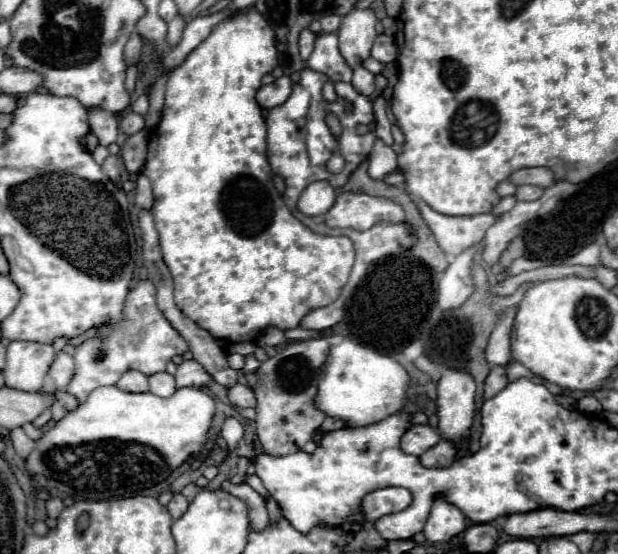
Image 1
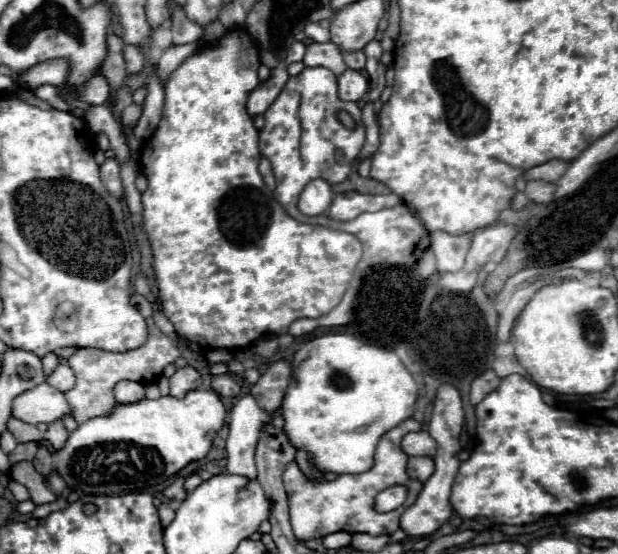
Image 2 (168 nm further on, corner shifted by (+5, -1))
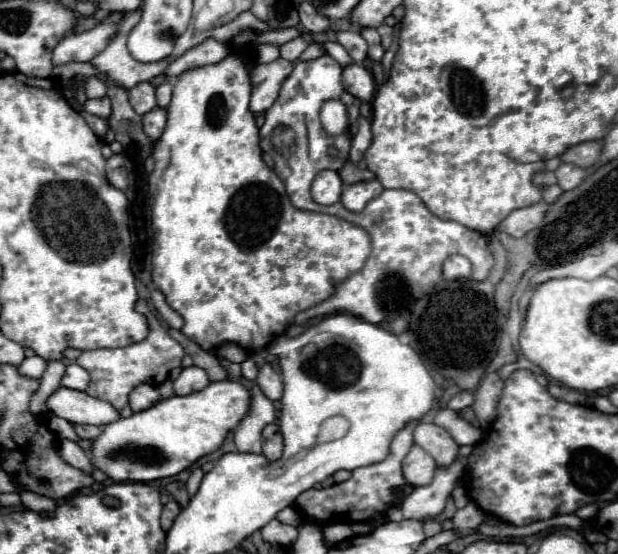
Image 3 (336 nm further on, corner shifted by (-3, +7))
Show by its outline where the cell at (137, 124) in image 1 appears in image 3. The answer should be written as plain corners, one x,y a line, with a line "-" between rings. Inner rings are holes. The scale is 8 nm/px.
139,83
129,91
129,101
133,105
133,109
139,115
145,115
147,111
151,111
153,107
157,107
157,99
155,99
155,87
151,83

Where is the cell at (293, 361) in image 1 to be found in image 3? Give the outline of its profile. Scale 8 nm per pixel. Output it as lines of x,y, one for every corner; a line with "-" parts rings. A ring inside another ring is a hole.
267,425
263,429
263,455
269,461
277,461
283,453
283,435
279,431
279,425

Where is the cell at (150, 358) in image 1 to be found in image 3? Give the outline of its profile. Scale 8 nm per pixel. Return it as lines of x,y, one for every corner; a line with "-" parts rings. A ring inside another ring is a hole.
139,299
135,309
139,313
143,313
149,319
149,337
141,343
123,347
123,349
93,349
93,351
83,351
77,357
77,363
89,371
91,381
85,389
87,395
97,397
101,401
107,401
109,405
113,405
117,411
123,411
127,407
127,395
133,389
133,385
139,383
149,383
153,387
159,387
167,377
169,371
181,365
181,359
185,355
183,347
169,335
167,327
159,321
159,317
154,315
145,299

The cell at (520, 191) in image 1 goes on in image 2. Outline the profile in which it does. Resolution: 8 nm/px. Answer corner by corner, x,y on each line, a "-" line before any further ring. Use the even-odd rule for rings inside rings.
529,181
525,187
525,195
535,203
549,203
553,201
553,189
557,189
553,183

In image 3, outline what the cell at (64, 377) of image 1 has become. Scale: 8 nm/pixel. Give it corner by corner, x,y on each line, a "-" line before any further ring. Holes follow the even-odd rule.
71,363
71,365
67,365
67,371
65,371
61,383
63,383
65,387
69,387
69,389
83,391
83,389
87,387
87,383
89,383
89,373
87,373
81,365

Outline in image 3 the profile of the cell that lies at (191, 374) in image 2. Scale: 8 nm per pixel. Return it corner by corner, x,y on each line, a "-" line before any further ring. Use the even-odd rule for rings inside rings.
197,365
185,367
181,371
181,375
173,381
173,389
175,389
177,395
189,395
189,393
195,393
195,391
201,391
207,385
209,385
209,377

